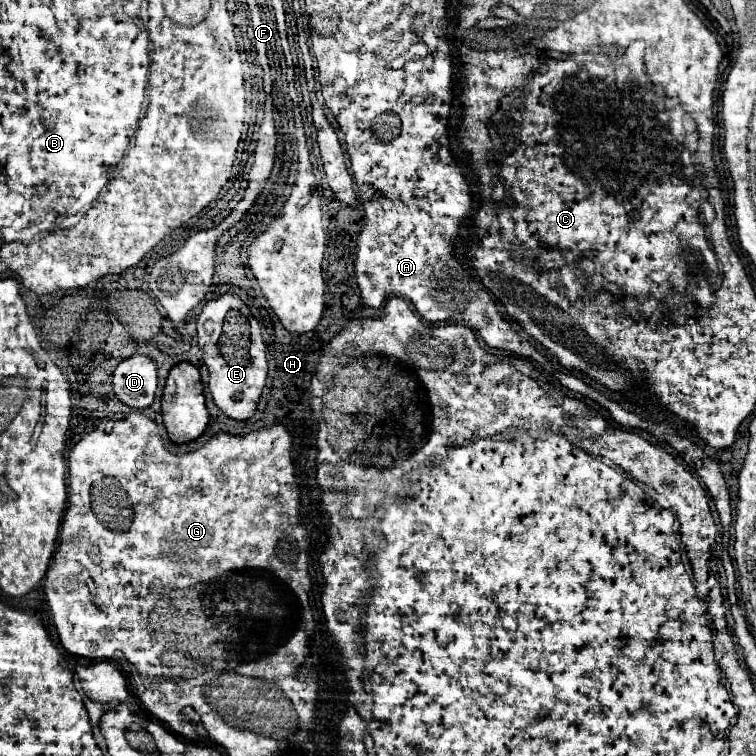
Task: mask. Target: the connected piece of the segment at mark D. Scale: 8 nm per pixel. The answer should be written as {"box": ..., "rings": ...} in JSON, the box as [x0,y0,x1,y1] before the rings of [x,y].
{"box":[113,355,157,407],"rings":[[[147,355],[123,359],[113,371],[113,393],[129,407],[149,407],[157,391],[157,363]]]}

